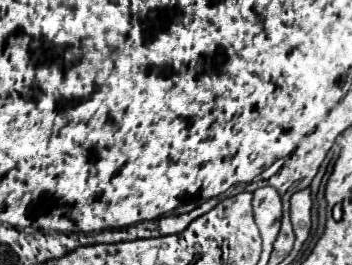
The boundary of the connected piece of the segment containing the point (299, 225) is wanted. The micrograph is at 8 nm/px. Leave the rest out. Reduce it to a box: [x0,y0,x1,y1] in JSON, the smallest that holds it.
[290,188,312,248]

